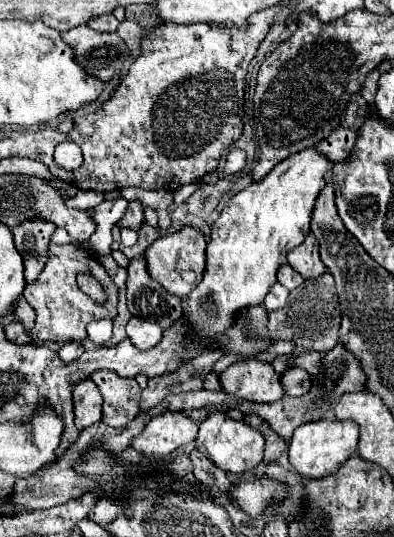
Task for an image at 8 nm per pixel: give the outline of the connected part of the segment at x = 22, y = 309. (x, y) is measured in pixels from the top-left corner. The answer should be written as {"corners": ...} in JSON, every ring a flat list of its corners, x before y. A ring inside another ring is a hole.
{"corners":[[20,298,20,302,16,302,16,316,18,316,18,320,24,324,24,330,32,330,32,326,34,326,34,320,36,320,36,314,34,314,34,310,28,306,28,302,24,300,24,298]]}

